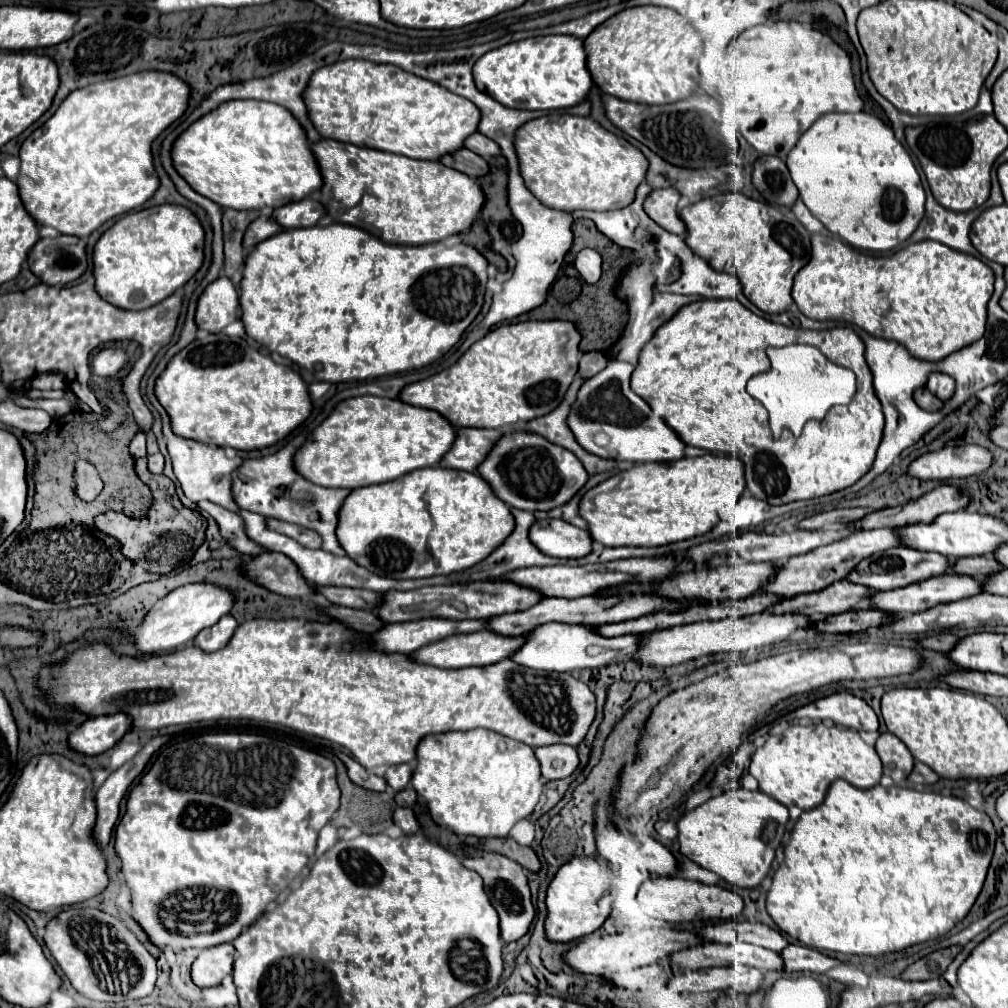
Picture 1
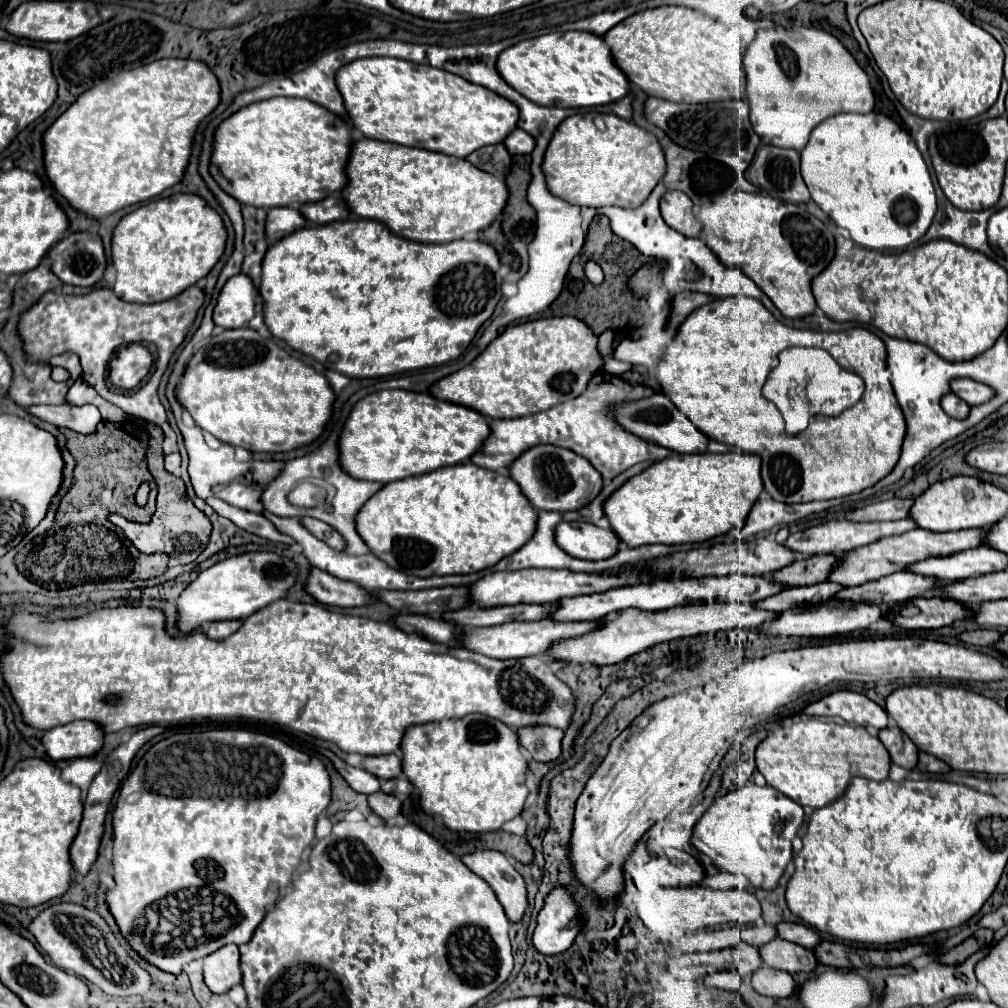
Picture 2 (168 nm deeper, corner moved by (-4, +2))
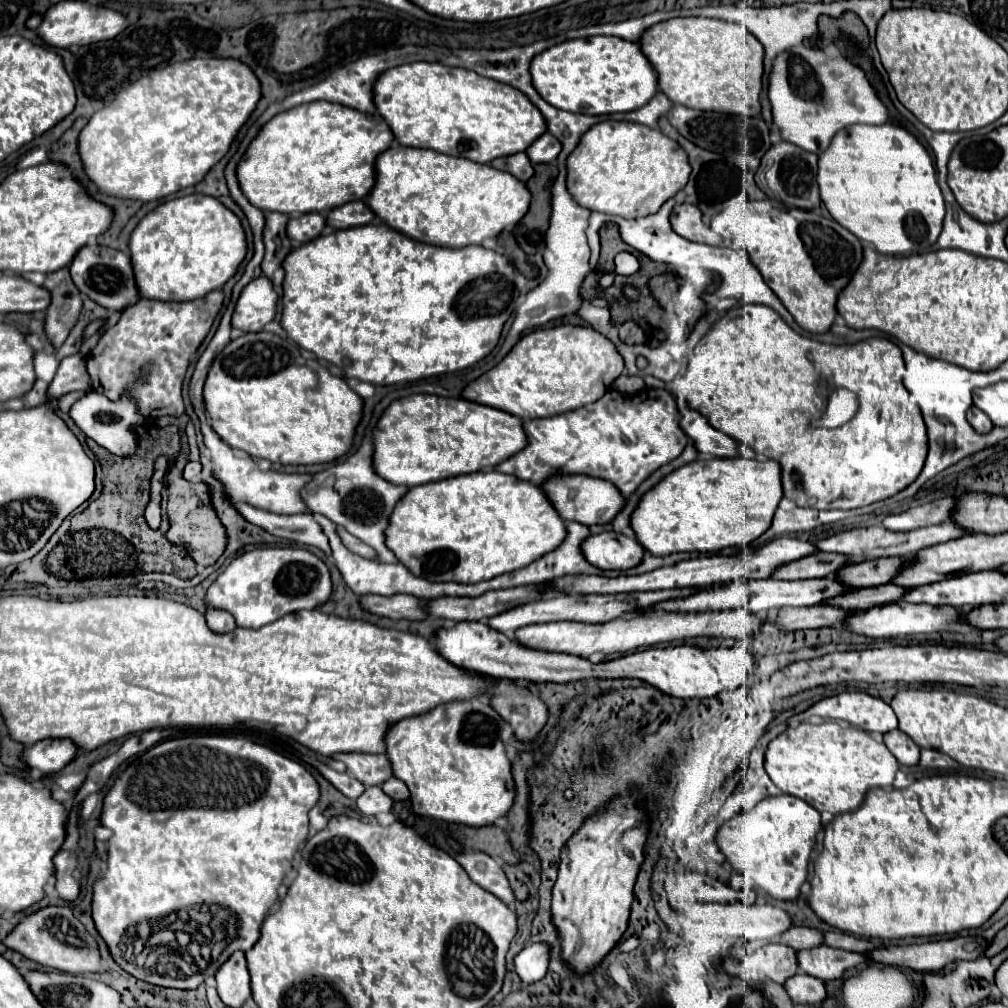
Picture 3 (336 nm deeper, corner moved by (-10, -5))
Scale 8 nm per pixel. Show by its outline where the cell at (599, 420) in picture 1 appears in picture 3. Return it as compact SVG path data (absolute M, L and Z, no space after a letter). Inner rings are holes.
M689 411L679 419L679 427L685 431L697 453L713 455L713 457L735 457L737 455L737 441L729 435L713 429L707 419L697 413Z

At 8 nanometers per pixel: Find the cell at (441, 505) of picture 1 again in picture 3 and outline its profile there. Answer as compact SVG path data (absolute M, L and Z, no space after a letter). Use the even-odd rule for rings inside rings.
M477 471L461 477L449 477L445 481L433 481L419 487L411 487L395 505L385 529L385 545L395 553L415 577L433 579L433 555L435 555L435 581L455 583L479 583L491 577L511 573L525 567L529 561L553 551L565 539L565 521L557 515L545 493L517 477L499 471Z

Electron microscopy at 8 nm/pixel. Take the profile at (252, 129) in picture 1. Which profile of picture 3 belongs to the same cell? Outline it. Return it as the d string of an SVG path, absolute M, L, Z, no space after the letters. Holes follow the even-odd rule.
M313 101L307 105L297 105L293 109L277 113L267 121L255 139L249 143L245 155L237 163L237 181L243 195L261 211L277 213L323 213L349 203L353 199L365 199L373 187L373 161L383 153L393 141L387 123L379 115L363 115L349 107L341 107L329 101Z

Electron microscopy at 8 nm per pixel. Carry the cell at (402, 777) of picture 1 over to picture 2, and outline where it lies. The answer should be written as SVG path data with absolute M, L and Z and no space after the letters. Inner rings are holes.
M385 754L385 756L365 756L363 768L377 776L381 782L401 776L401 756L399 754Z

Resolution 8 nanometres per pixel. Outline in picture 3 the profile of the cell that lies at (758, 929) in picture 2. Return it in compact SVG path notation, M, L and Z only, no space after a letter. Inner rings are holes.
M791 927L789 931L785 931L779 939L779 943L793 947L795 951L799 949L809 949L809 947L817 947L821 945L823 933L817 929L809 929L809 927Z

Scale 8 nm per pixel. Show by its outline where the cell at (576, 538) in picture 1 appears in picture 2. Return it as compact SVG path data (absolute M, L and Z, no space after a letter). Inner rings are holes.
M561 522L555 530L557 544L575 558L605 560L617 554L619 536L609 528L599 528L589 522Z

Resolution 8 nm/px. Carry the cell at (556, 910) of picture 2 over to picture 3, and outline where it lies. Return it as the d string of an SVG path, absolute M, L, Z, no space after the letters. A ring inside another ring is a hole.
M531 943L515 957L515 967L523 983L535 983L547 975L549 949L551 947L547 943Z

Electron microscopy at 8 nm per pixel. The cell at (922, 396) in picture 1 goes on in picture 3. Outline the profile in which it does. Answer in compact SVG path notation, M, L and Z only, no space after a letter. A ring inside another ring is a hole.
M971 407L969 411L967 411L967 421L975 427L975 431L979 431L979 433L987 433L987 431L991 431L991 427L993 427L993 423L991 423L991 419L981 411L981 409L977 409L977 407Z

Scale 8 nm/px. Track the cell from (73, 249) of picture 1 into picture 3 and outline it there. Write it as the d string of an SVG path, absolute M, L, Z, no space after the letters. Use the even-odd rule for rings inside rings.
M85 245L77 251L77 255L73 257L71 265L71 279L75 283L75 287L87 295L89 299L97 301L99 305L103 305L109 311L121 311L127 309L129 305L139 301L137 289L135 289L135 279L133 279L133 269L131 269L131 259L113 249L113 247L105 247L105 245Z

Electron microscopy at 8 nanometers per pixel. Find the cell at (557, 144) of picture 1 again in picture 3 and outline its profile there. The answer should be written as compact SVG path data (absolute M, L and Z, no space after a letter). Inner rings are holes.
M609 119L585 131L579 145L567 157L567 191L589 211L621 217L645 217L659 211L669 197L681 191L689 173L691 167L685 151L659 129Z

